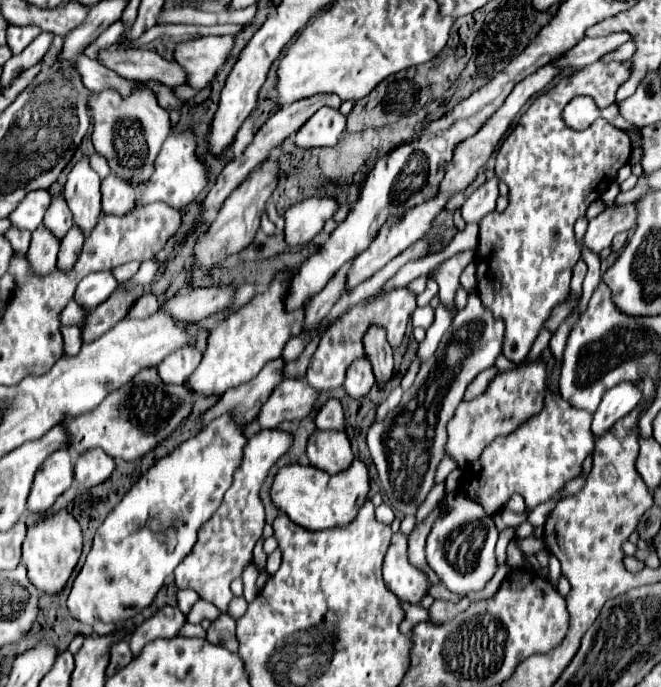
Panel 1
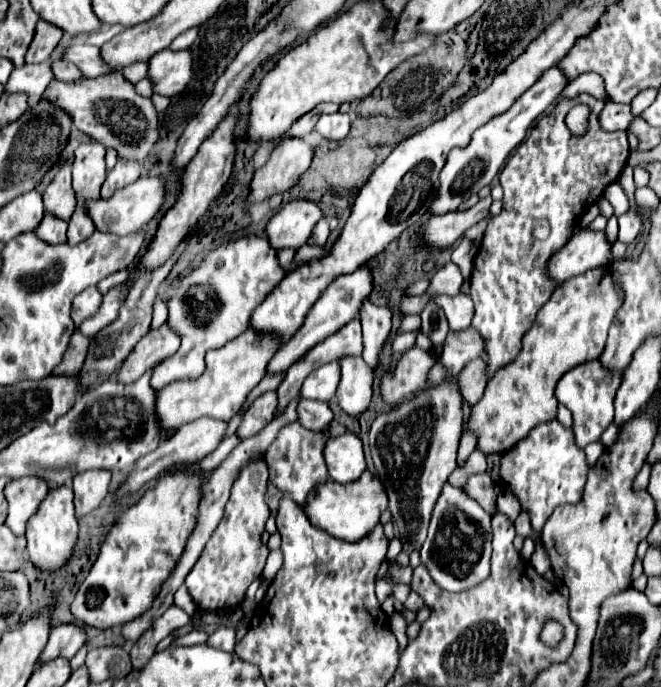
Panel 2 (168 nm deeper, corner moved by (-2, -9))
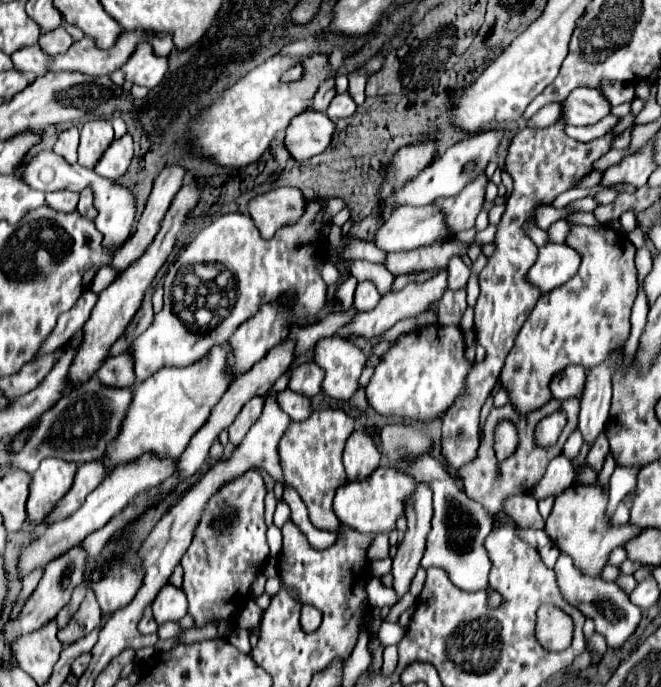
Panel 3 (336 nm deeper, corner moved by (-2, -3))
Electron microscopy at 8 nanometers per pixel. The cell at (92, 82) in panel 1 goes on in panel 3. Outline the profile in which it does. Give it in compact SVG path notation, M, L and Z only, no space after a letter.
M32 44L32 48L20 48L20 52L14 52L10 58L18 72L28 72L26 78L30 78L30 82L48 72L50 56L44 54L36 44Z

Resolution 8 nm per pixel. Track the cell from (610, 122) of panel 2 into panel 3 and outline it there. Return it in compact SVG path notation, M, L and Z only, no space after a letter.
M576 88L562 102L560 116L570 126L596 124L610 112L610 102L594 88Z

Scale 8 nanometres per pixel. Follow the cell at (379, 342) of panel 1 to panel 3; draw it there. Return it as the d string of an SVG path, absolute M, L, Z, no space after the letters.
M358 282L356 294L354 294L354 308L358 312L372 310L380 300L380 294L372 282Z

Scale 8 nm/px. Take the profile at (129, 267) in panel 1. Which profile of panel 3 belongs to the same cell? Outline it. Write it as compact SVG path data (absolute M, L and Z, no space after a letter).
M108 266L108 268L100 268L100 272L96 274L96 278L92 280L92 292L96 292L96 294L100 294L104 288L108 288L108 284L112 284L114 282L114 278L116 278L116 272Z

